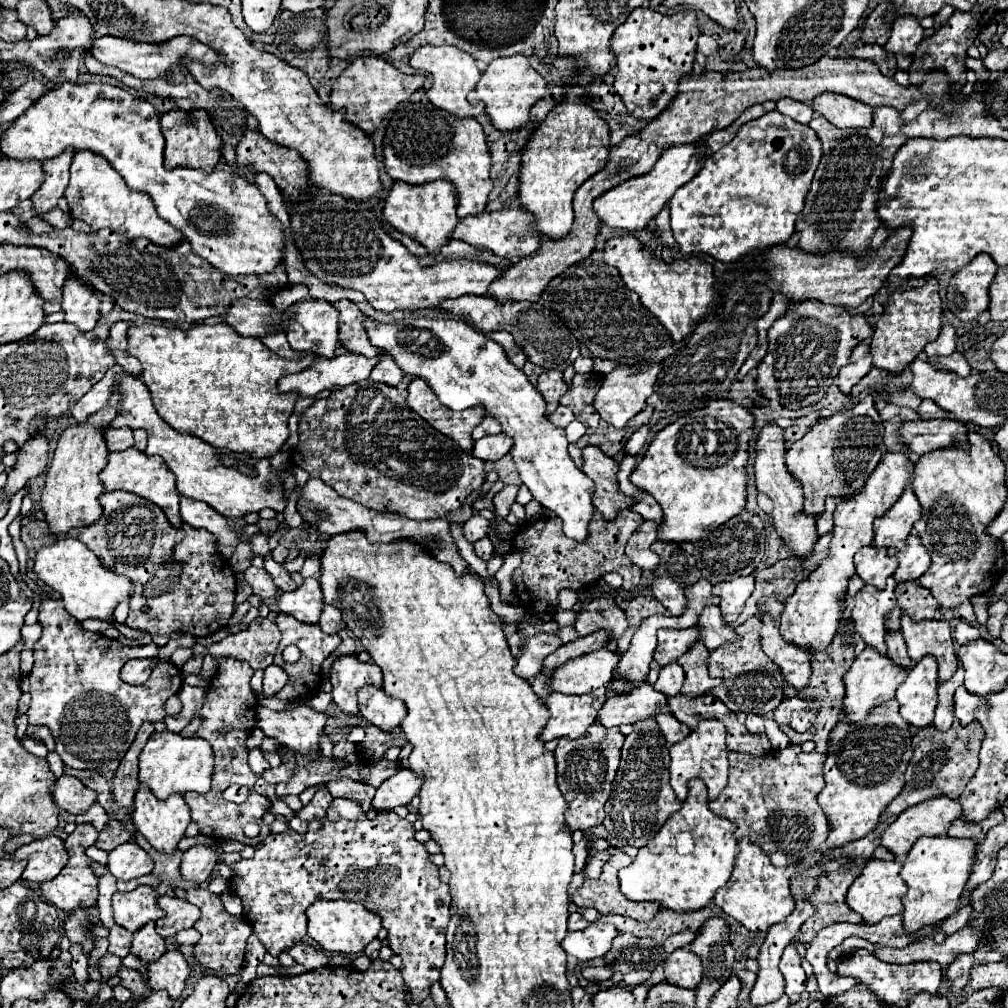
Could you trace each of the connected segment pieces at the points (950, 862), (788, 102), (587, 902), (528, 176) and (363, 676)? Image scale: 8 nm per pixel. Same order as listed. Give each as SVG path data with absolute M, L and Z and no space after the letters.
M922 837L920 841L914 843L902 865L902 879L908 885L908 893L902 899L904 933L912 935L924 927L936 925L948 919L958 909L958 899L970 877L974 853L976 853L976 843L972 839Z
M784 97L784 99L780 99L776 105L778 105L776 109L778 109L780 113L792 117L792 119L798 121L798 123L810 123L810 119L814 117L812 107L810 107L808 103L800 103L800 101L796 101L796 99Z
M592 837L592 845L590 845L590 855L594 853L600 853L600 851L608 851L610 853L610 863L604 865L602 869L602 875L600 879L584 879L582 885L578 887L578 891L574 891L572 895L572 903L576 903L578 907L594 907L598 913L606 915L606 913L616 913L616 915L624 915L624 917L630 917L630 919L636 919L636 921L650 921L660 905L658 903L634 903L630 899L626 899L620 891L620 883L618 883L618 871L622 869L622 865L628 865L630 863L630 855L626 855L622 849L618 847L612 847L606 839L600 839L600 837Z
M582 87L568 89L564 101L546 115L522 155L518 179L520 207L534 215L532 229L548 239L564 239L572 231L572 199L576 189L600 171L608 159L610 129L590 105L578 101L584 95L586 91Z
M356 655L348 657L338 657L332 665L330 671L330 681L332 681L332 697L334 703L346 713L346 715L356 715L358 703L356 703L356 693L364 685L382 685L382 671L374 663L360 663Z

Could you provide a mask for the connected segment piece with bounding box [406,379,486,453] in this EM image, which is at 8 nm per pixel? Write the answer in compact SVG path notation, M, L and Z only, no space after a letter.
M424 379L410 381L406 403L422 419L426 419L436 431L454 439L464 451L468 453L472 451L472 445L474 445L472 431L486 415L482 407L452 411L436 399L436 393L428 387L428 383L424 383Z

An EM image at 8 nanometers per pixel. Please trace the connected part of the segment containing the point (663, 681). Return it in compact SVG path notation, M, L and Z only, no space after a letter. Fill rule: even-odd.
M670 663L660 669L660 675L658 675L658 681L654 683L654 689L672 697L672 695L680 693L682 683L684 683L682 667L678 663Z

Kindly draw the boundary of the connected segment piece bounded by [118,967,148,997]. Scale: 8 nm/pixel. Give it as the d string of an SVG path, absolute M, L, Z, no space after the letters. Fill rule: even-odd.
M122 967L120 971L118 971L118 977L122 979L122 985L124 987L128 987L134 995L144 995L144 991L148 989L148 985L146 985L146 981L144 981L144 977L138 973L138 971L134 971L134 969L126 969L126 967Z

